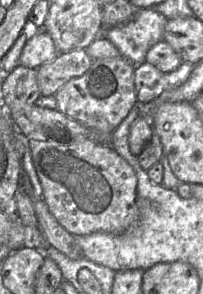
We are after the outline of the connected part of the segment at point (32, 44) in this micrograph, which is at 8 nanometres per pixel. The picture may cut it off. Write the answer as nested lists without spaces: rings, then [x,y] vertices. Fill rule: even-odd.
[[[40,30],[34,33],[26,43],[19,61],[20,66],[38,69],[59,55],[50,35]]]

